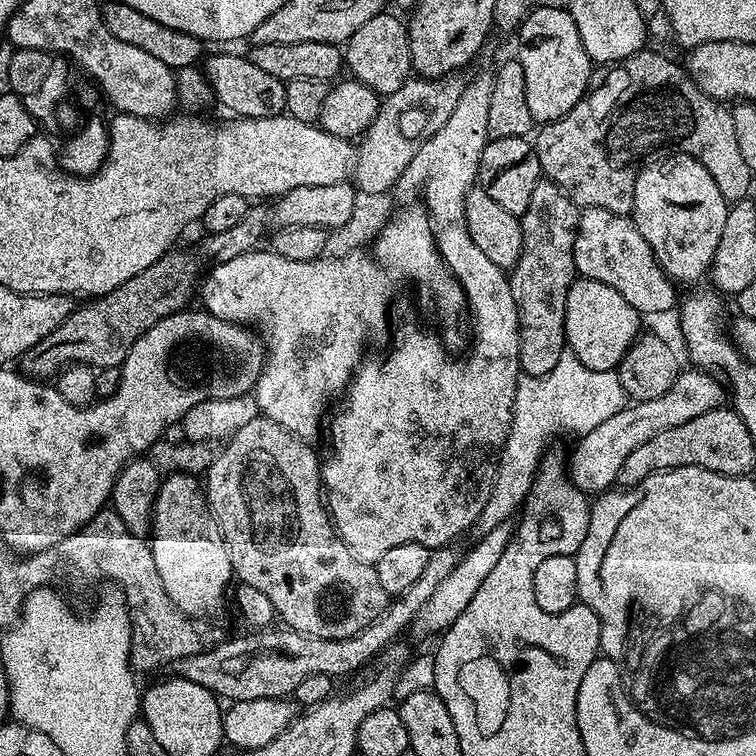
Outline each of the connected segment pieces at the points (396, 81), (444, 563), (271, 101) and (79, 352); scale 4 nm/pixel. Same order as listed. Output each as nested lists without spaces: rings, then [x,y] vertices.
[[[382,11],[370,18],[370,22],[358,26],[358,30],[354,30],[342,48],[344,63],[351,79],[370,86],[370,90],[374,90],[381,98],[394,94],[394,90],[398,90],[410,79],[412,72],[408,25],[403,19],[391,16],[390,12]]]
[[[450,546],[433,549],[421,577],[409,590],[395,597],[387,610],[370,626],[350,638],[322,639],[289,628],[271,629],[263,631],[266,633],[259,640],[254,636],[248,640],[232,638],[210,650],[204,648],[193,655],[184,655],[169,661],[168,668],[175,677],[195,682],[230,702],[256,701],[258,698],[285,699],[295,693],[298,684],[309,674],[324,673],[333,678],[350,674],[380,653],[407,625],[409,627],[415,621],[422,606],[453,572],[458,561],[458,554],[453,550]]]
[[[220,52],[217,56],[210,56],[203,61],[202,71],[208,80],[215,103],[220,103],[228,114],[236,118],[257,120],[279,116],[285,111],[285,81],[274,78],[259,66],[254,66],[254,62],[247,55],[235,56],[232,52]]]
[[[253,203],[246,218],[242,218],[242,222],[236,223],[230,230],[201,235],[197,253],[170,250],[165,256],[158,258],[154,266],[146,266],[142,274],[134,274],[130,282],[122,282],[122,286],[110,290],[102,298],[92,298],[81,303],[84,304],[81,308],[80,305],[73,307],[62,326],[50,330],[46,338],[42,338],[20,355],[19,371],[29,378],[48,382],[59,376],[69,364],[84,364],[93,370],[119,368],[126,354],[130,354],[130,346],[134,346],[134,342],[138,342],[138,338],[142,338],[142,334],[146,334],[150,326],[181,311],[191,296],[193,299],[194,285],[205,267],[204,260],[212,264],[230,262],[230,258],[238,258],[238,254],[251,252],[259,245],[256,243],[264,236],[264,223],[267,225],[270,220],[269,205],[264,204],[267,203]]]

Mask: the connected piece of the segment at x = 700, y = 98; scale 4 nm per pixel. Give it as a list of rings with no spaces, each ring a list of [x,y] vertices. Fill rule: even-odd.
[[[641,50],[632,56],[627,56],[625,60],[618,60],[615,64],[607,69],[608,72],[600,81],[597,79],[595,83],[589,87],[584,93],[584,97],[567,112],[561,120],[550,120],[543,125],[544,128],[540,133],[537,131],[534,136],[534,147],[536,157],[540,163],[541,173],[547,179],[553,180],[561,190],[572,199],[581,209],[585,208],[601,208],[602,210],[610,210],[619,216],[628,216],[632,211],[632,195],[634,194],[634,182],[636,181],[636,172],[628,169],[639,156],[647,157],[649,155],[648,148],[660,148],[663,144],[673,144],[673,149],[692,156],[698,162],[702,162],[702,166],[706,166],[706,170],[710,170],[710,174],[714,178],[714,182],[718,182],[718,190],[722,190],[725,200],[735,202],[737,200],[749,199],[748,191],[752,188],[752,180],[754,174],[750,170],[750,166],[746,166],[746,158],[742,158],[741,150],[738,146],[738,134],[734,134],[734,118],[727,103],[716,100],[710,94],[706,94],[696,83],[692,81],[692,77],[688,75],[683,63],[675,64],[668,56],[663,56],[660,52],[648,52],[649,50]]]

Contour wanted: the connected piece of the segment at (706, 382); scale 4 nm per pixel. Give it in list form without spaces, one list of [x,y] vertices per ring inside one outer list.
[[[695,366],[689,367],[689,369],[689,372],[687,369],[678,374],[674,386],[670,386],[670,390],[666,390],[666,394],[661,394],[659,398],[629,402],[622,410],[618,410],[618,414],[606,418],[606,422],[601,422],[599,426],[594,426],[594,430],[579,437],[578,443],[580,445],[573,450],[572,456],[570,452],[570,475],[572,483],[581,492],[603,494],[609,491],[616,484],[618,470],[622,470],[622,462],[626,462],[627,456],[632,451],[638,450],[638,446],[642,446],[642,442],[650,442],[650,438],[662,434],[662,430],[670,430],[673,426],[682,426],[682,422],[690,422],[690,418],[698,418],[698,414],[706,414],[725,403],[725,385],[713,373],[703,371]]]

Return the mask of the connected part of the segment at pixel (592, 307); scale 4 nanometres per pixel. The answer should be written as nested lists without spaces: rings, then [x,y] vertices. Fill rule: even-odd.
[[[577,278],[573,280],[568,297],[566,298],[566,318],[564,319],[564,338],[566,341],[567,351],[572,352],[577,358],[578,362],[582,362],[582,366],[590,366],[590,370],[602,370],[603,372],[610,372],[619,369],[622,358],[628,352],[628,348],[635,342],[637,336],[641,335],[642,328],[640,328],[640,320],[642,320],[641,313],[634,310],[634,306],[630,306],[630,302],[626,302],[626,298],[622,298],[622,294],[618,294],[618,290],[614,290],[614,286],[606,286],[606,282],[598,282],[597,280],[586,280]]]

